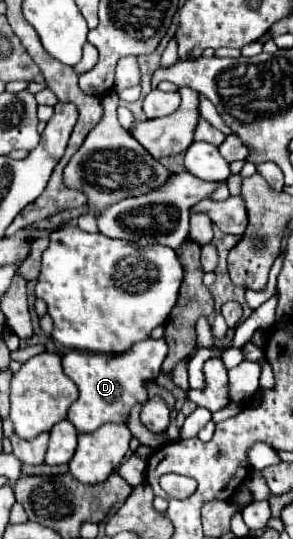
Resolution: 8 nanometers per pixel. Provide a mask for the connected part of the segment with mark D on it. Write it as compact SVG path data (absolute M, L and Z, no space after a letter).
M148 338L134 344L128 352L108 356L108 354L90 354L90 352L68 352L62 358L64 372L74 380L80 390L78 400L68 410L68 420L76 426L78 432L94 432L96 428L112 422L126 424L132 406L148 400L144 382L154 380L160 372L160 366L168 354L168 344L164 338Z

